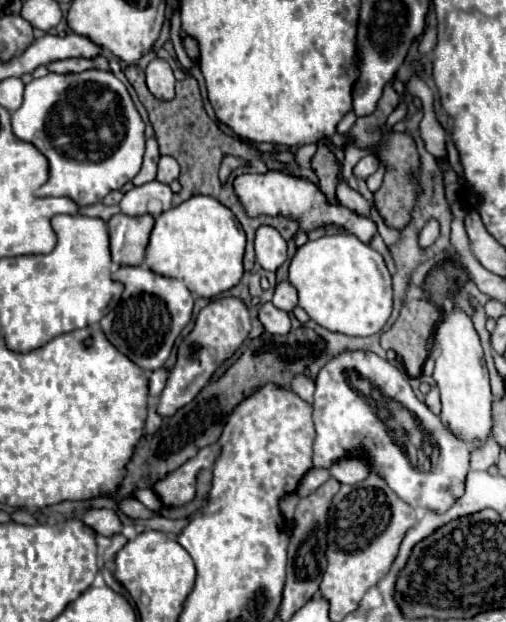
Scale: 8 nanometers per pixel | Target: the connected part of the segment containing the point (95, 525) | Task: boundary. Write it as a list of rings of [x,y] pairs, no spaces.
[[[91,508],[81,518],[89,528],[93,528],[99,536],[115,536],[121,532],[123,524],[115,510],[109,508]]]

